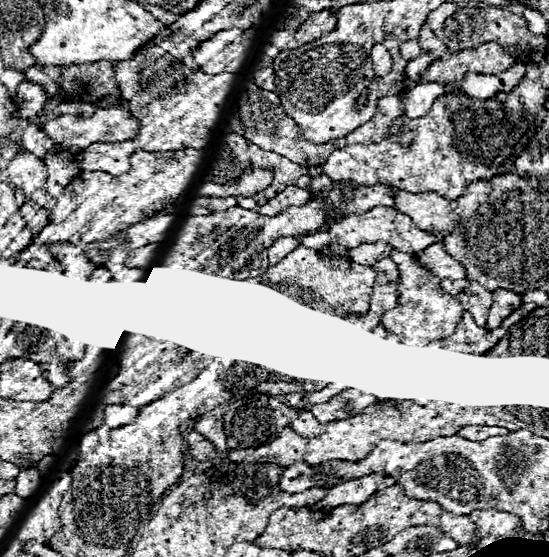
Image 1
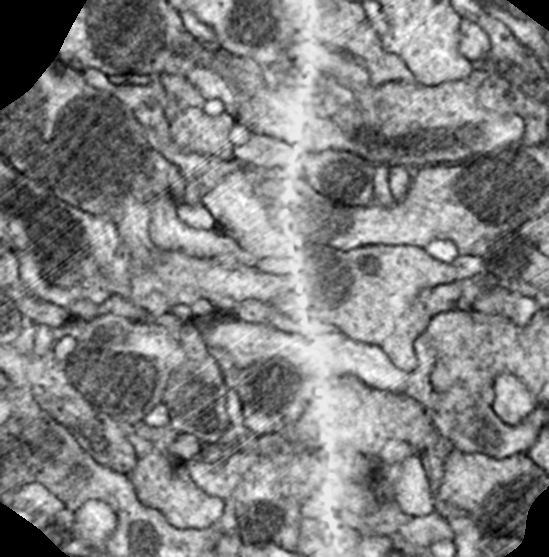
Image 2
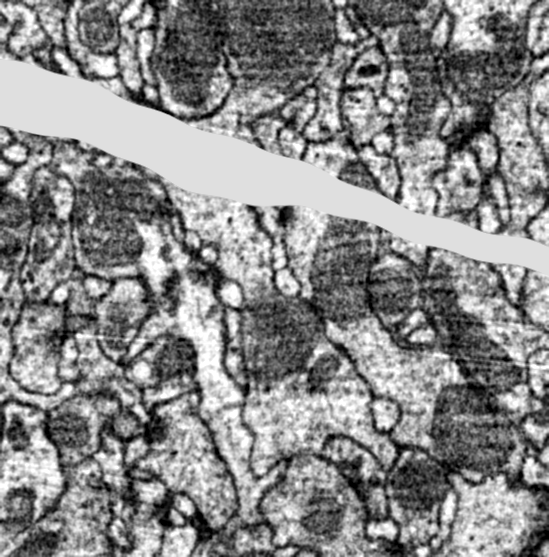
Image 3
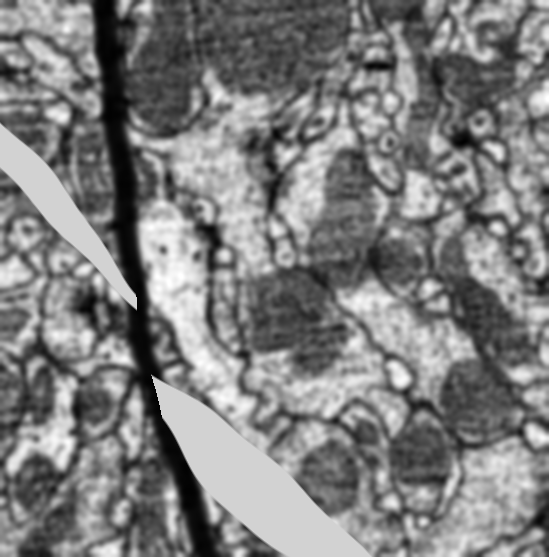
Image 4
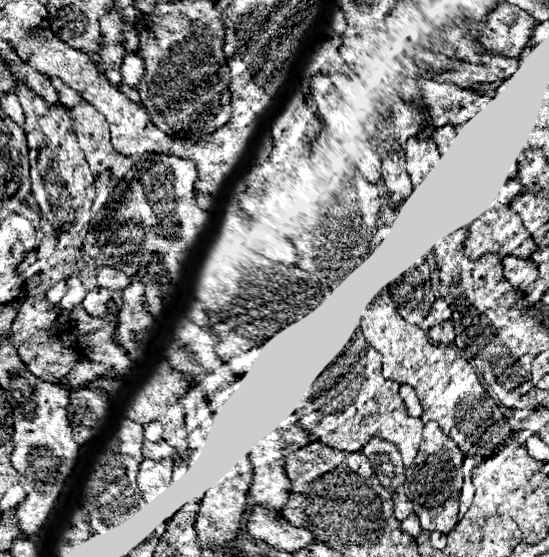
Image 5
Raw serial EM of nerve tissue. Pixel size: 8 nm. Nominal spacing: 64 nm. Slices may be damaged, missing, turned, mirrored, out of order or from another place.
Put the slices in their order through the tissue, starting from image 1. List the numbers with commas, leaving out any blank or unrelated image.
1, 2, 3, 4, 5

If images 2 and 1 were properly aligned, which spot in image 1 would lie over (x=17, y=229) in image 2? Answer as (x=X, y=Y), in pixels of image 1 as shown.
(x=514, y=107)

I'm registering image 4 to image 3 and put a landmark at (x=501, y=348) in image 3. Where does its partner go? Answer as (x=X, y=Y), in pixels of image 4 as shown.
(x=514, y=320)

